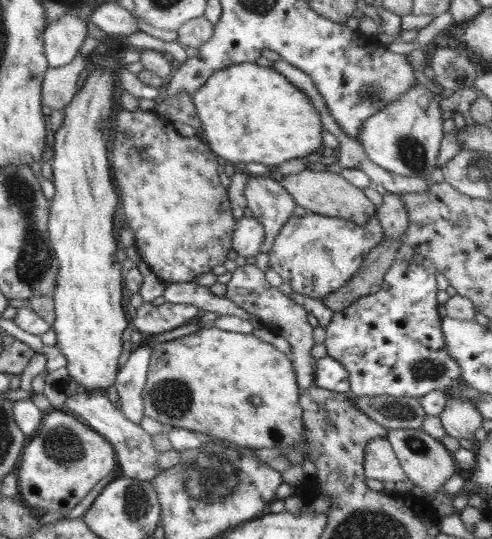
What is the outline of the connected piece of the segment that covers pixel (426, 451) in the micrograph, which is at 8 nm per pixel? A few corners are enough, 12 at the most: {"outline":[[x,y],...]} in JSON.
{"outline":[[387,429],[406,477],[428,500],[454,476],[453,454],[423,429]]}

